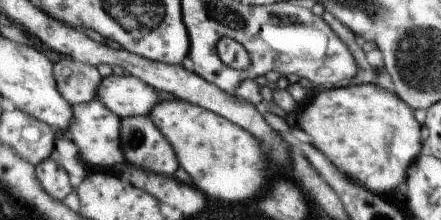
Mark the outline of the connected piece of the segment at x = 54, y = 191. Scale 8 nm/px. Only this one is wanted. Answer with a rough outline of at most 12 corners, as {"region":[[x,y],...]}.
{"region":[[56,160],[38,164],[41,186],[63,200],[76,189],[70,174]]}

